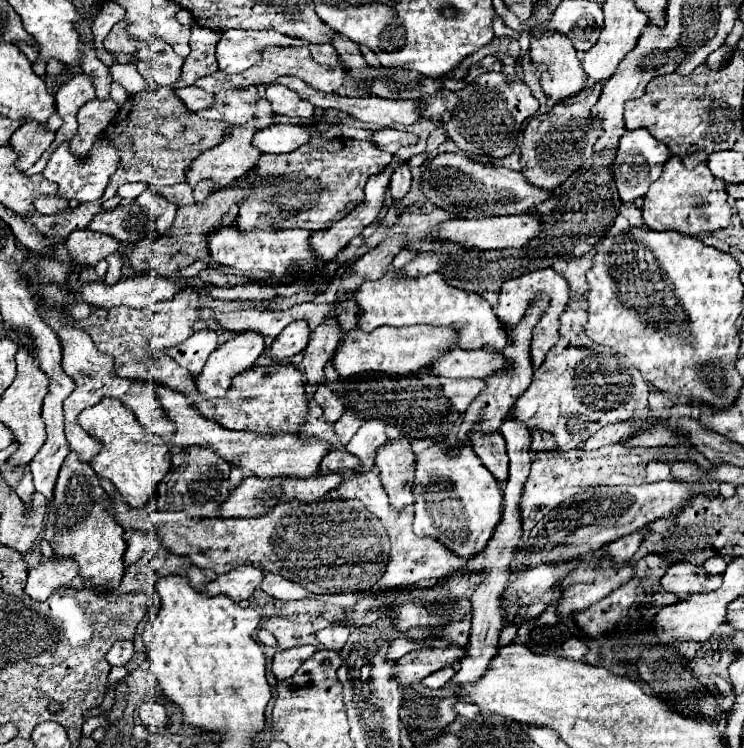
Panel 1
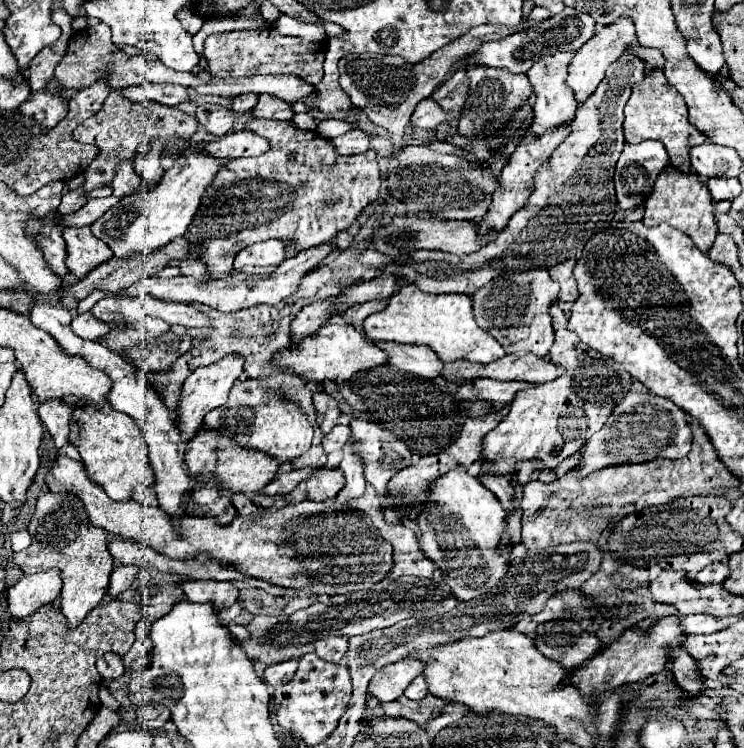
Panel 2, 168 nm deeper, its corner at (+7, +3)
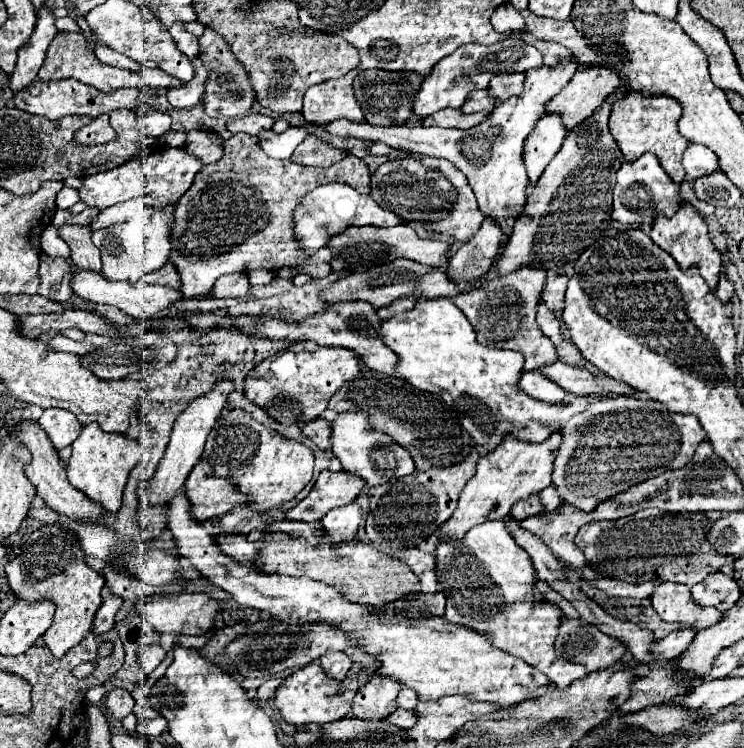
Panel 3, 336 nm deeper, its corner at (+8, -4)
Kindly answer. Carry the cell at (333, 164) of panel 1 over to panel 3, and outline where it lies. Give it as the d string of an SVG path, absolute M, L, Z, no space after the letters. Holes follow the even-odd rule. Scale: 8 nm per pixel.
M236 133L224 141L224 157L218 163L206 165L200 173L196 173L192 187L180 197L174 227L172 227L172 253L170 261L176 265L182 279L182 295L186 299L198 297L212 291L212 285L218 277L228 273L244 273L256 267L264 267L270 271L282 267L298 267L308 259L306 251L300 247L302 243L294 237L294 209L302 203L302 199L316 187L326 183L346 183L368 195L370 191L370 173L362 159L348 155L344 161L328 169L312 169L298 165L290 159L272 159L260 149L260 141L256 135Z

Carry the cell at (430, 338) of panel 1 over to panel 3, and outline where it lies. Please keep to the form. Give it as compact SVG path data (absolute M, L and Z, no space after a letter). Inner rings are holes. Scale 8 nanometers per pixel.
M308 341L294 343L296 347L310 347L310 349L286 349L274 353L272 357L258 363L246 377L246 397L268 411L280 423L296 423L296 421L310 421L316 419L326 407L328 399L362 371L362 361L356 351L346 347L322 347Z

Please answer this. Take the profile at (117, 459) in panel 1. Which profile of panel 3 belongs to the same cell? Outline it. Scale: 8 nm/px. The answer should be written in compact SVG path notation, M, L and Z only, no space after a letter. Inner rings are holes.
M88 423L82 427L78 439L72 443L72 457L66 467L70 483L86 493L92 501L102 503L102 507L110 513L116 513L122 505L122 491L130 477L130 471L138 463L148 463L150 449L140 445L136 439L128 439L122 433L106 433L96 423Z

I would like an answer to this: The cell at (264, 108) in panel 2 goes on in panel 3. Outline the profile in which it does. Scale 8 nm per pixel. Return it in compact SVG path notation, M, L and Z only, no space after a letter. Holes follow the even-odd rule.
M254 113L254 115L246 115L246 117L238 117L238 119L232 119L228 121L228 131L232 133L248 133L248 135L258 135L266 129L272 129L274 125L274 119L272 117L266 117L266 115L260 115L260 113Z

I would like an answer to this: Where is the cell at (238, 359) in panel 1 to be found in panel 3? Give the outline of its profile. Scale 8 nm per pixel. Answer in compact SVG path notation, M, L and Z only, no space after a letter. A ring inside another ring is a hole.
M230 379L216 381L210 393L204 393L204 395L192 399L186 405L186 409L176 417L174 427L172 427L172 435L170 435L170 443L166 447L166 453L160 459L158 469L156 469L154 477L150 479L146 493L140 493L144 509L140 509L138 519L140 519L140 525L142 525L144 531L150 531L152 535L158 535L166 527L166 517L164 517L166 501L170 501L170 495L176 495L182 489L182 485L184 485L186 477L190 475L192 467L198 463L198 459L202 455L202 449L204 449L204 443L206 443L206 437L208 437L212 425L216 423L216 419L220 417L222 409L226 407L228 395L232 391L234 391L234 383Z

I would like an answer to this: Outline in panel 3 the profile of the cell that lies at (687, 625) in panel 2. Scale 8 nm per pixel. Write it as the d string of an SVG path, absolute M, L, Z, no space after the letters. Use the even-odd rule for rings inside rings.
M678 629L672 631L670 635L666 635L664 639L654 643L654 659L676 659L684 653L684 649L688 649L688 645L692 643L692 639L696 637L694 629Z

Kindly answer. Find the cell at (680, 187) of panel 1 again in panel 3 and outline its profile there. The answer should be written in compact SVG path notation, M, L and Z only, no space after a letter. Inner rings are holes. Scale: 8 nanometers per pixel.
M682 203L678 207L678 211L672 217L666 217L664 213L658 213L654 223L652 223L652 231L650 231L650 239L662 247L664 251L668 251L682 269L688 269L690 265L698 265L700 267L700 275L704 277L704 281L714 289L718 283L718 275L722 269L722 259L720 259L720 251L714 247L714 243L710 241L710 233L708 233L708 223L704 221L704 217L690 205L690 203Z

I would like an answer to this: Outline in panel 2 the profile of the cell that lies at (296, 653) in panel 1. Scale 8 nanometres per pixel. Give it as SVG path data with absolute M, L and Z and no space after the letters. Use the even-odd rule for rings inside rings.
M287 660L287 662L281 662L281 664L271 664L265 668L263 672L263 680L271 686L281 686L285 682L289 682L293 678L297 670L297 660Z

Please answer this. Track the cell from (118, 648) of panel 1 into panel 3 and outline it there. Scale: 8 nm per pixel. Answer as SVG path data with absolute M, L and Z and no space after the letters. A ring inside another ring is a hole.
M114 687L110 693L108 693L108 699L106 699L106 707L108 707L108 713L112 713L114 717L118 719L124 719L132 707L134 707L134 699L128 691L120 689L120 687Z

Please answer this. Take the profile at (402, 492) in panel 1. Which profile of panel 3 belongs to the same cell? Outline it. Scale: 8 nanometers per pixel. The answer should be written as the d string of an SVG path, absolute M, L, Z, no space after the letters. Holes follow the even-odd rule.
M340 413L332 423L332 451L340 459L344 471L364 479L368 487L384 485L390 479L410 475L414 471L414 461L410 453L392 441L388 435L374 431L368 423L368 417L362 413Z

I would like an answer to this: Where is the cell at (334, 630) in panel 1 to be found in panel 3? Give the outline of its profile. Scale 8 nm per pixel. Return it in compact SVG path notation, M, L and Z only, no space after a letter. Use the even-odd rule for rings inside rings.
M328 651L324 653L324 657L320 657L320 665L324 669L324 673L328 673L328 677L342 681L350 669L350 657L342 651Z

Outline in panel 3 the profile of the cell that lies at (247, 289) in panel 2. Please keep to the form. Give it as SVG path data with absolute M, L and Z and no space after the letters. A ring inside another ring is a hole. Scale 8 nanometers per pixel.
M232 273L232 275L224 275L216 281L214 289L204 295L204 297L198 297L198 299L206 299L206 297L212 297L212 299L226 299L226 297L246 297L250 291L250 283L248 283L248 277L246 273Z

